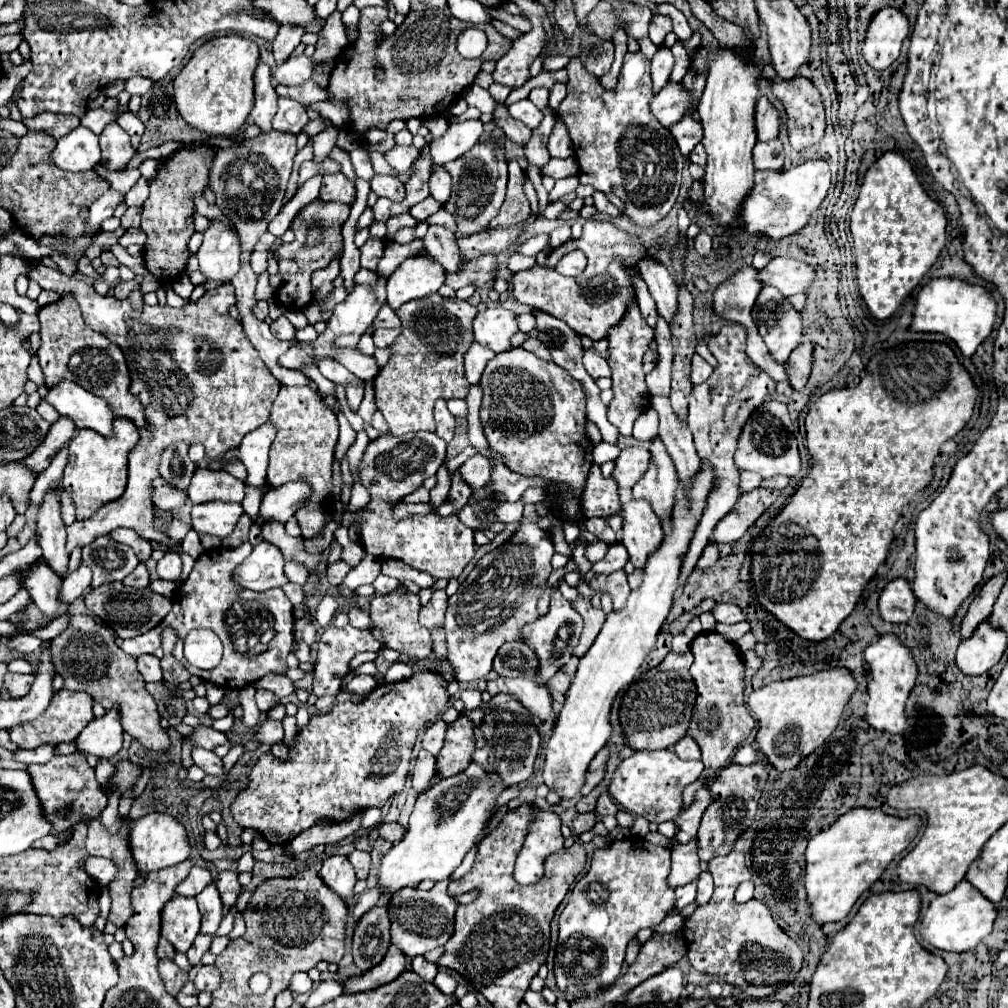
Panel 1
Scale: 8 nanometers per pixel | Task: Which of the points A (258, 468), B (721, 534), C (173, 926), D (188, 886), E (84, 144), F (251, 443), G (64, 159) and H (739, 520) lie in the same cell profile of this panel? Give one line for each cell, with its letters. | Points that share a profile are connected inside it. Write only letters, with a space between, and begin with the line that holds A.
A F
B H
C
D
E G

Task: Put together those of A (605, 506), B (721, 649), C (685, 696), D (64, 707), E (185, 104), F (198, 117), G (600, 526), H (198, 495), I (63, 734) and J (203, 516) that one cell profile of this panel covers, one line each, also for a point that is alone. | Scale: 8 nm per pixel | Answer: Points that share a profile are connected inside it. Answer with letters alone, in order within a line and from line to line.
A
B
C
D I
E F
G
H
J

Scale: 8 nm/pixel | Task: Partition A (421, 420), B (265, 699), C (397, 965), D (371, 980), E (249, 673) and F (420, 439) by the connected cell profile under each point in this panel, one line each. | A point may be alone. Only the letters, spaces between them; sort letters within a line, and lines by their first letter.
A
B
C D
E
F

